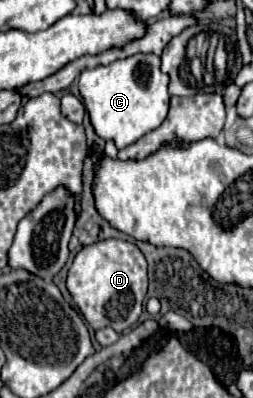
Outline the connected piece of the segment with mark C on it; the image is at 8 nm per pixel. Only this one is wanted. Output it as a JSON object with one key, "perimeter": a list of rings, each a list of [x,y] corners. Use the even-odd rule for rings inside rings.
{"perimeter":[[[136,54],[116,60],[110,66],[84,70],[78,86],[96,136],[102,140],[114,140],[118,150],[156,130],[168,116],[168,74],[160,72],[160,58],[154,54]],[[140,64],[146,66],[144,72],[138,72]]]}

